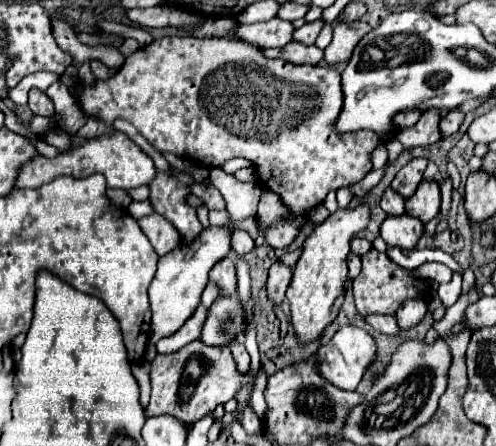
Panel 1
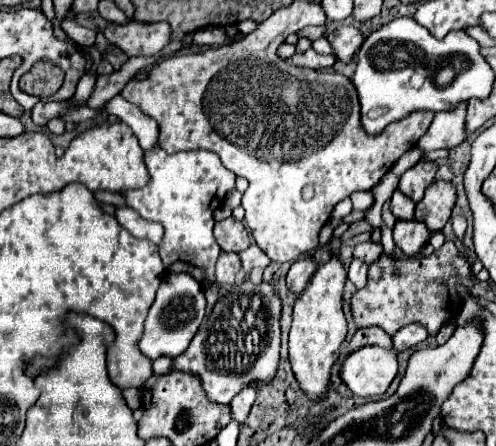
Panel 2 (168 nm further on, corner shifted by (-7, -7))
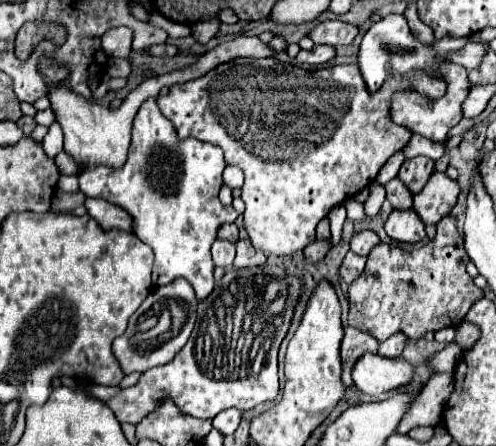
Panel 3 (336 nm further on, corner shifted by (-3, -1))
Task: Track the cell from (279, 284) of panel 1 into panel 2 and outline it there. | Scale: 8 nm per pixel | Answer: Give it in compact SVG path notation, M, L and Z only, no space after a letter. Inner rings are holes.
M312 258L296 260L296 262L290 266L290 270L288 270L286 286L288 286L292 292L300 294L300 292L306 288L306 284L308 284L310 276L314 274L314 270L316 270L316 262L314 262Z

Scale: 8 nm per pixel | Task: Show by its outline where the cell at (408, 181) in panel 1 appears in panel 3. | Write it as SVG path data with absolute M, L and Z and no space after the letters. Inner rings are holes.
M416 156L402 164L398 178L406 184L406 188L412 194L418 194L424 188L424 184L428 182L432 172L434 172L434 160L426 158L426 156Z

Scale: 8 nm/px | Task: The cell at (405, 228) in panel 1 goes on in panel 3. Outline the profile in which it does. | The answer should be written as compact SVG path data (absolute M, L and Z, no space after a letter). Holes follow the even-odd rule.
M392 210L386 220L386 234L396 242L420 242L424 232L424 222L414 214L414 210Z

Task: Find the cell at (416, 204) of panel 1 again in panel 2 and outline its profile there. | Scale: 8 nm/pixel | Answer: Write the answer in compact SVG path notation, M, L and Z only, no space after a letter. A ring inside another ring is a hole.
M432 182L424 198L416 204L416 220L424 222L430 232L442 230L456 204L456 190L450 182Z

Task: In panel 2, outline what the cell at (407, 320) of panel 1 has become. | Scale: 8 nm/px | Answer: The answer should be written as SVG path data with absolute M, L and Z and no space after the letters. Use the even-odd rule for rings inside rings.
M406 324L404 328L400 328L400 330L392 336L396 350L412 348L412 346L416 346L418 342L422 342L422 340L426 340L426 338L428 338L428 330L426 330L422 324Z

